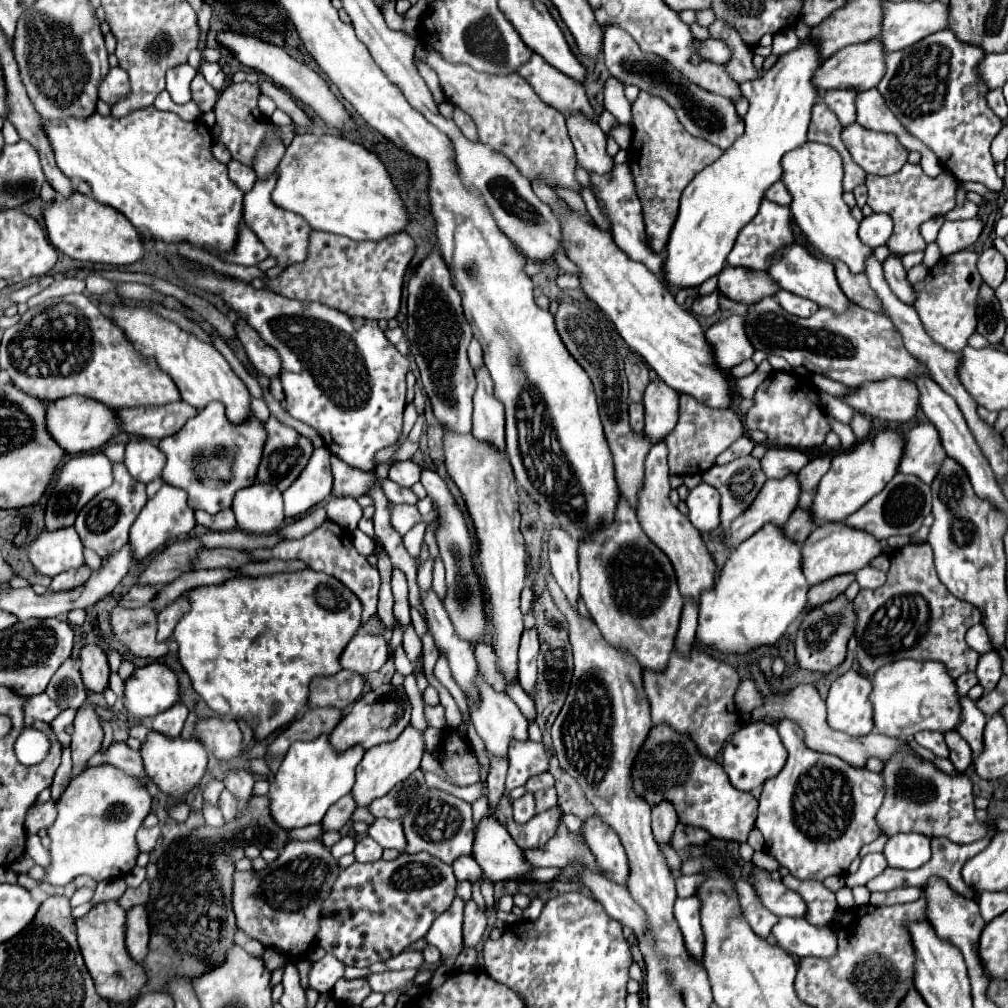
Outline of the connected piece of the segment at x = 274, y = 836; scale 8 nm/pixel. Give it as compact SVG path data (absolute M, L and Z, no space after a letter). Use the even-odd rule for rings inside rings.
M251 797L247 809L237 811L235 819L225 821L217 829L209 827L209 825L201 825L201 827L193 829L189 835L173 841L165 849L163 857L159 857L157 877L151 881L149 901L145 903L151 939L149 939L149 953L143 961L143 969L147 973L147 985L143 987L143 993L167 991L169 983L175 979L181 979L181 977L193 981L195 977L207 973L215 965L221 965L223 959L227 957L227 951L231 951L231 947L235 945L233 937L235 937L237 925L235 925L235 913L231 909L231 881L233 881L235 867L229 867L235 863L227 853L231 851L231 847L245 849L247 845L257 845L257 847L283 849L287 845L287 831L283 831L279 825L275 825L267 807L269 807L267 797Z

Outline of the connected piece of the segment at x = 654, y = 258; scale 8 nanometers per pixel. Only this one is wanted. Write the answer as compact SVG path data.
M615 165L611 181L607 177L591 175L591 183L593 183L593 193L599 199L603 213L611 221L613 239L615 239L617 247L623 253L627 253L631 259L635 259L635 261L643 263L647 269L651 269L651 273L655 273L655 275L663 273L663 253L653 253L649 243L647 243L643 215L641 215L641 201L639 201L639 197L635 193L635 183L633 183L633 175L631 175L629 165Z

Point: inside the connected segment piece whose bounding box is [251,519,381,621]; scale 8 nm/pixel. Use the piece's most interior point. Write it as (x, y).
(329, 549)

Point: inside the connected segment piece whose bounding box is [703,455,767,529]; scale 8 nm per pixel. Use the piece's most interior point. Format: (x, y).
(738, 482)

